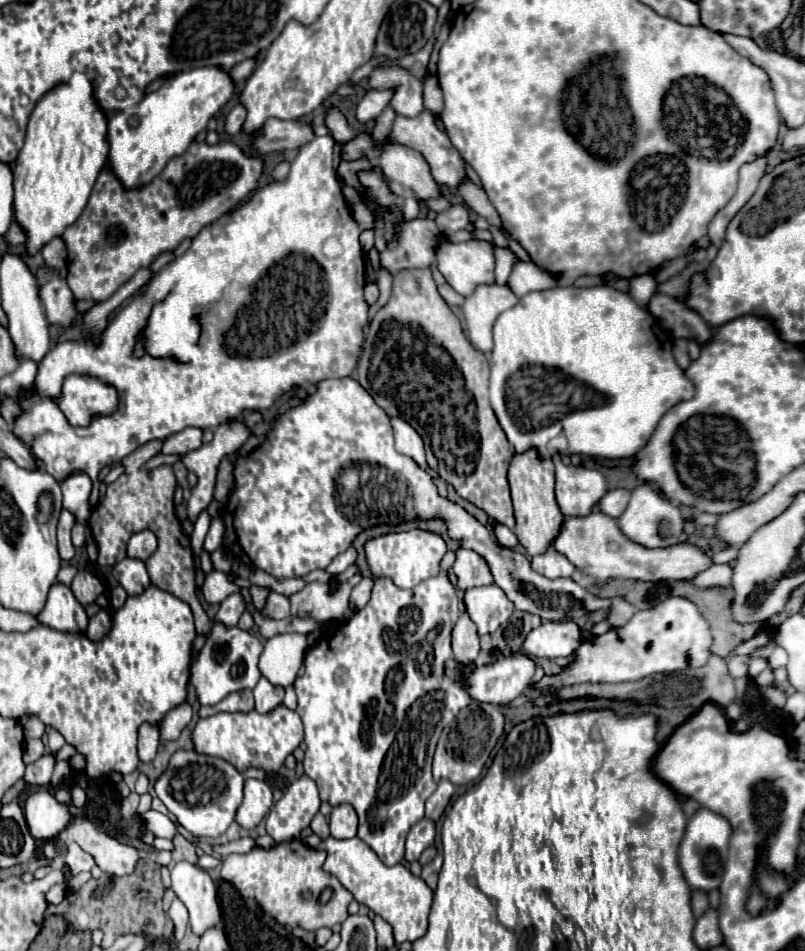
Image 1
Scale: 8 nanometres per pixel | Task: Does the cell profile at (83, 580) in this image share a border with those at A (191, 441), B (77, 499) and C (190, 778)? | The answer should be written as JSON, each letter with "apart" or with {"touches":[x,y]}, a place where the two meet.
{"A":"apart","B":"apart","C":"apart"}

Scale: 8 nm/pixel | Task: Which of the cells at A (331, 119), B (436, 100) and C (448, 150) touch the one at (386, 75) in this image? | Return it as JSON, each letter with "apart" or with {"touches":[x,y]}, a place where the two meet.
{"A":"apart","B":{"touches":[422,93]},"C":{"touches":[408,116]}}

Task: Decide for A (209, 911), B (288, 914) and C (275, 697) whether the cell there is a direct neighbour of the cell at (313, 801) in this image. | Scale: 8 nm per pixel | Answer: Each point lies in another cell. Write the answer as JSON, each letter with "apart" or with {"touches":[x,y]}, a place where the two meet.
{"A":"apart","B":{"touches":[289,841]},"C":"apart"}

